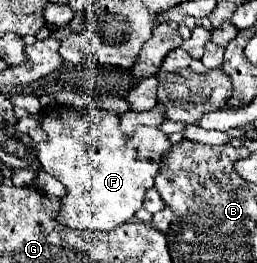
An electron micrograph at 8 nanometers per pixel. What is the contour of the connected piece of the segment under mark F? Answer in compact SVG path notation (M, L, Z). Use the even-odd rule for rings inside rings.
M52 106L42 110L42 128L48 134L48 142L38 146L38 160L42 168L66 186L66 194L60 198L58 222L70 228L110 232L120 224L126 224L140 208L148 188L154 186L160 158L170 150L170 140L164 132L152 126L140 126L136 134L126 140L118 128L118 116L110 112L98 112L88 108Z

